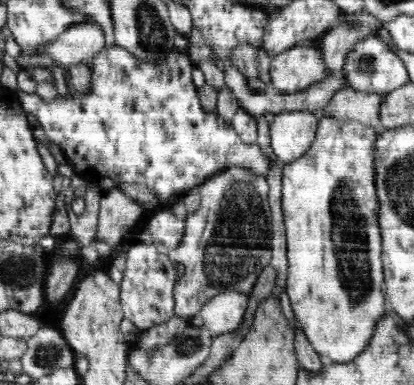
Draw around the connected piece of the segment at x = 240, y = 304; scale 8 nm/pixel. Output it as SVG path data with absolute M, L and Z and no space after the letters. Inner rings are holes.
M237 291L217 294L201 307L202 326L207 328L213 337L236 331L247 319L247 299L248 294Z

